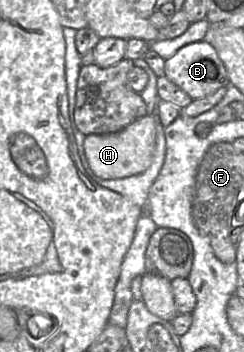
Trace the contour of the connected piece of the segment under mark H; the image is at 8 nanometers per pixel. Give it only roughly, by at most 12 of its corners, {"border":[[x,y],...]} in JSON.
{"border":[[145,115],[114,134],[90,134],[84,152],[100,179],[152,163],[156,122]]}

